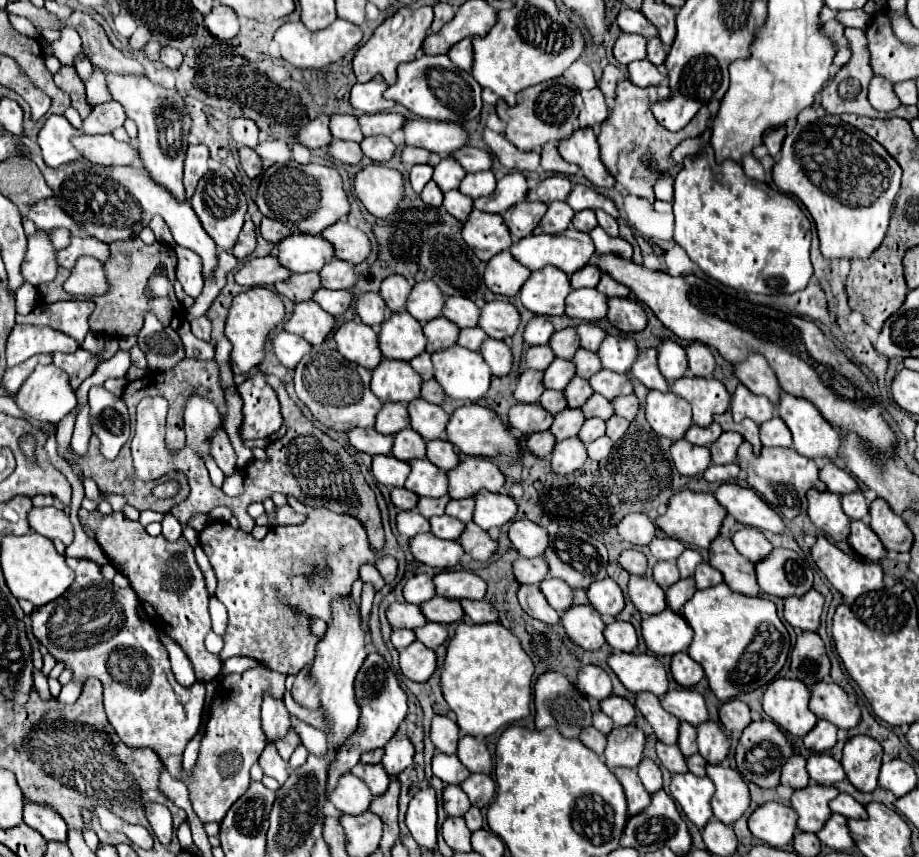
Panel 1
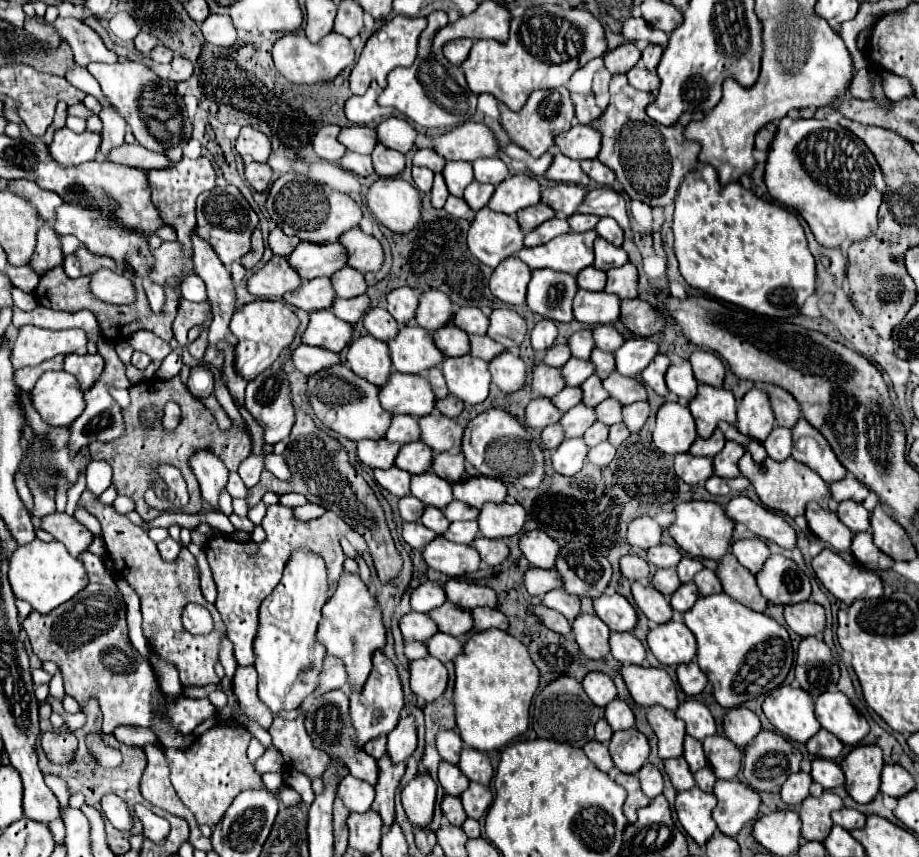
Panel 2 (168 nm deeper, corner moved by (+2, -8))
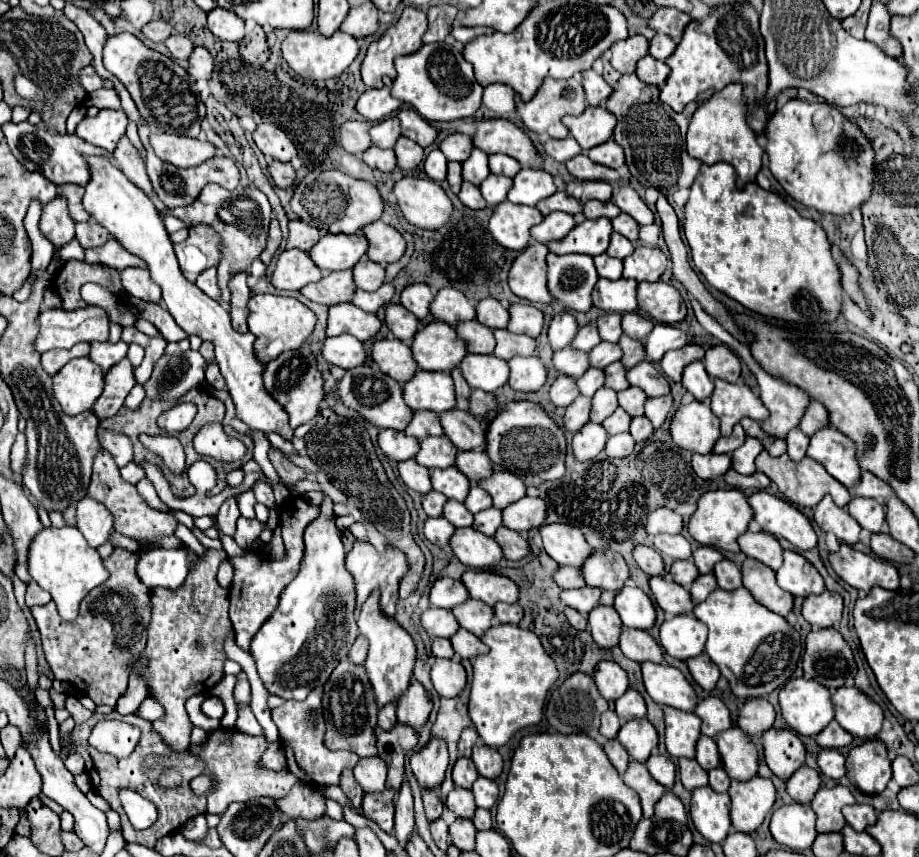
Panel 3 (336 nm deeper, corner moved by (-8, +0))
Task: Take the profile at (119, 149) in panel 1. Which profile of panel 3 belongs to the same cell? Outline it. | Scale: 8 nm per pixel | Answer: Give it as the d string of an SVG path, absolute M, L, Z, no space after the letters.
M152 132L150 146L154 148L160 160L170 162L178 168L190 168L216 156L216 150L210 142L200 142L194 138L166 134L166 132Z

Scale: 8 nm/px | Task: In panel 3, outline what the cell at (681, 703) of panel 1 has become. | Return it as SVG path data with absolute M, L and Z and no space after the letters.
M716 696L702 698L694 710L696 716L702 718L702 734L706 736L716 736L718 732L724 732L732 726L732 718L724 702Z

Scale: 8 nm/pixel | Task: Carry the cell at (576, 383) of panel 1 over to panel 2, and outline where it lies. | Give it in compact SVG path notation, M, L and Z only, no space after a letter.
M592 374L584 384L582 384L582 390L584 390L584 404L586 406L598 406L602 400L606 400L610 394L606 394L604 386L602 386L602 380Z

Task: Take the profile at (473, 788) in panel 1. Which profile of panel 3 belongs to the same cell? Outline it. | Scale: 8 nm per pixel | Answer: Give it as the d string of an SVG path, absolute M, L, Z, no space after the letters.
M478 778L472 786L472 792L476 796L476 806L490 810L498 802L498 786L494 780L488 778Z

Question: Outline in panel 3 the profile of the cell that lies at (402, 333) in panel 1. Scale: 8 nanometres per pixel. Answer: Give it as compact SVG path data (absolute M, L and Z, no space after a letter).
M430 322L422 326L410 344L412 356L422 370L448 372L466 356L466 344L446 322Z

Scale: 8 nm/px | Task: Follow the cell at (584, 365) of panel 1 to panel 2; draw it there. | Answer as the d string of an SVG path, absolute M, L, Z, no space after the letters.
M594 348L592 352L592 358L590 358L594 364L596 364L596 374L602 376L602 378L608 378L614 370L616 370L616 360L614 360L614 354L610 352L604 352L600 348Z

